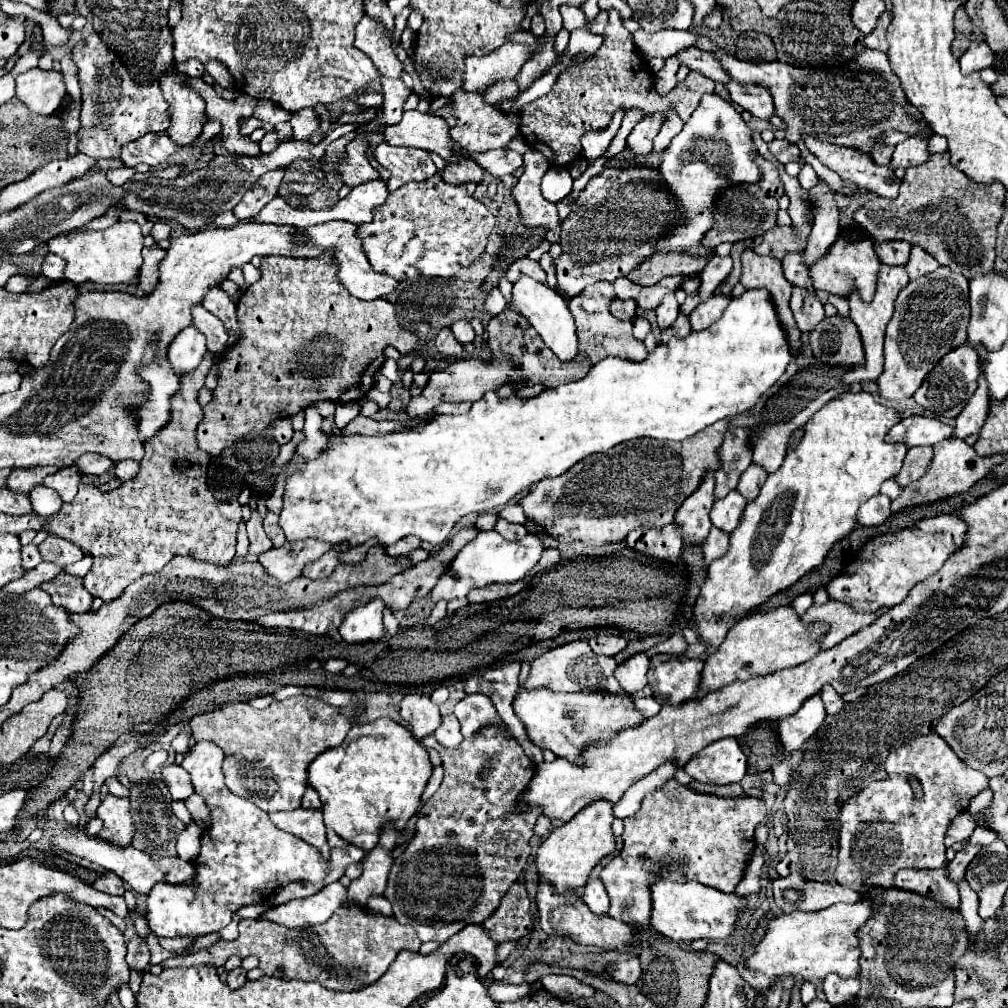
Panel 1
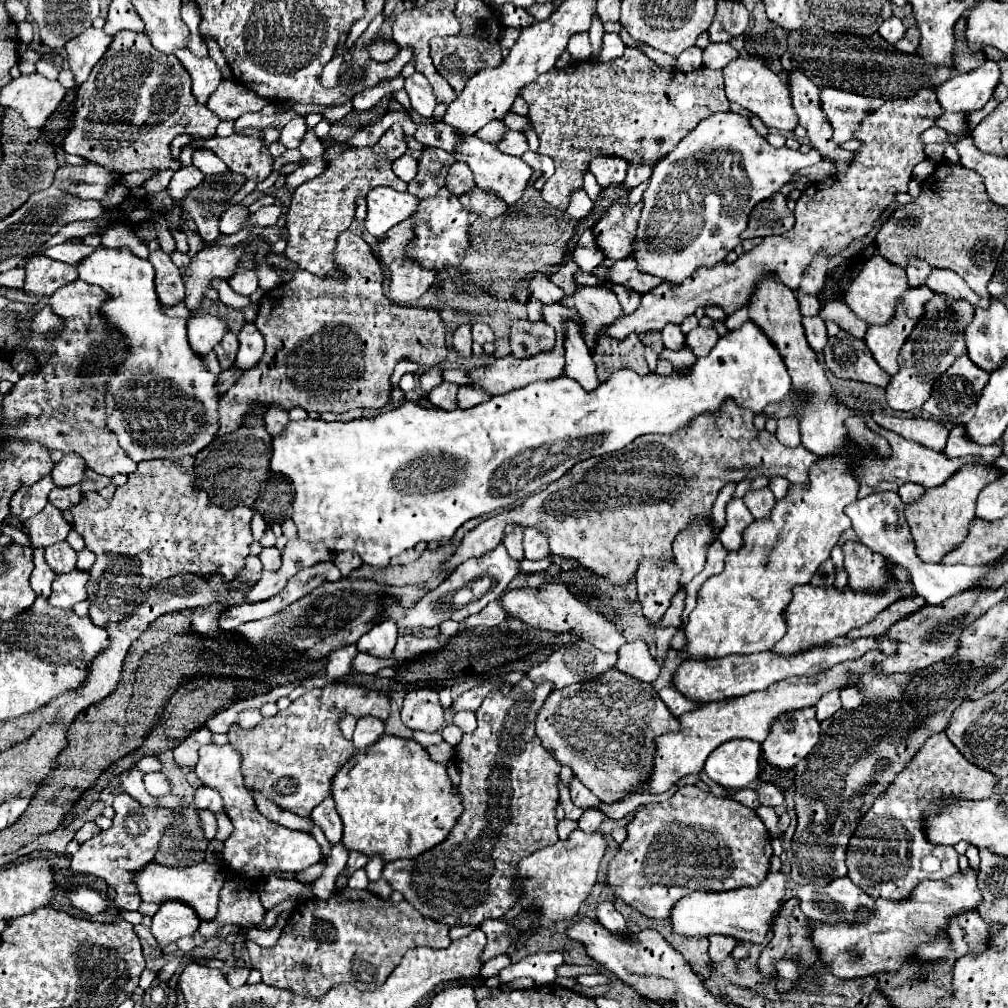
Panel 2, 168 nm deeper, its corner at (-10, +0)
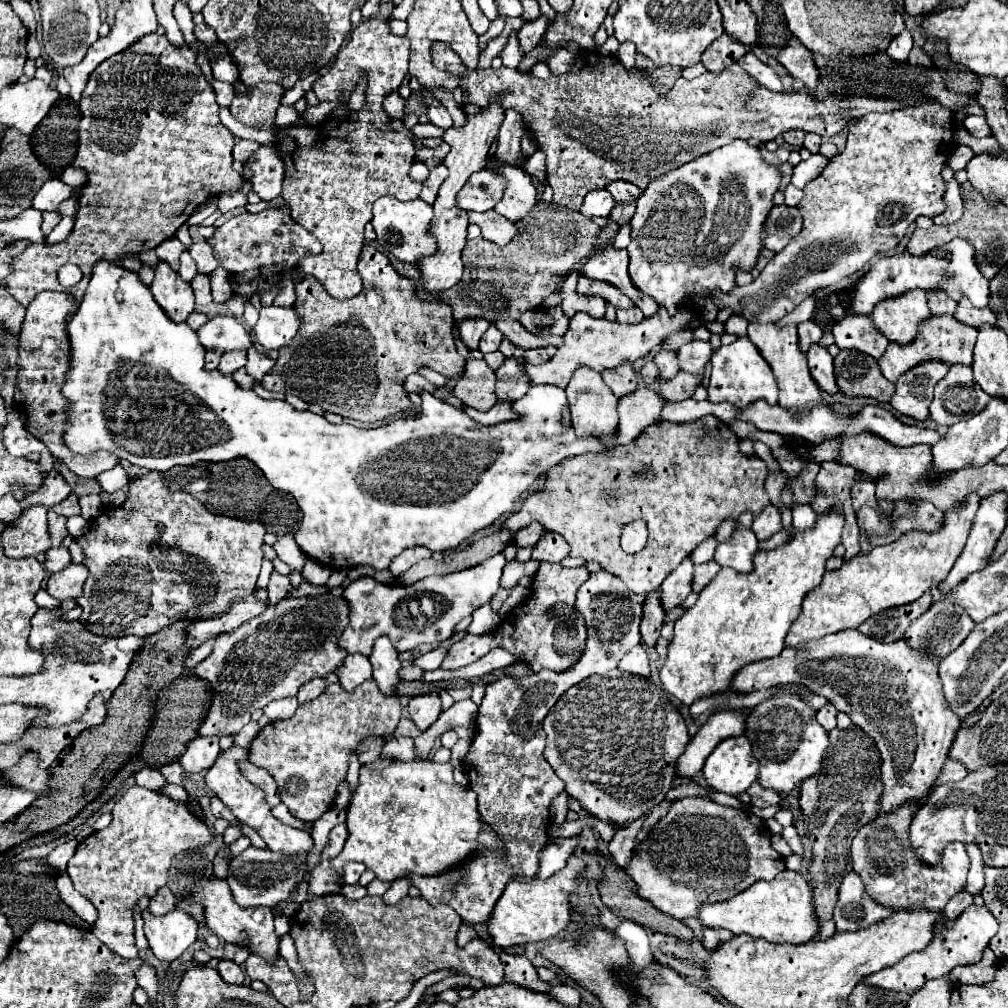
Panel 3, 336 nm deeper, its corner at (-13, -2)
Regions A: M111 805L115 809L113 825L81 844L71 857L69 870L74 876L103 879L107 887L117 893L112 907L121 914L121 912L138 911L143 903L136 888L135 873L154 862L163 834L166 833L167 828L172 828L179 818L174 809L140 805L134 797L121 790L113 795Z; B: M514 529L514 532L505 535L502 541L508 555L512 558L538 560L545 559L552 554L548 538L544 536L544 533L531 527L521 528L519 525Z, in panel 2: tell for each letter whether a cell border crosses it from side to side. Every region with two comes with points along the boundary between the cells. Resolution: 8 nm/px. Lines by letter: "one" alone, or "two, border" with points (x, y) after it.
A: one
B: two, border (524, 528), (522, 530), (524, 558)

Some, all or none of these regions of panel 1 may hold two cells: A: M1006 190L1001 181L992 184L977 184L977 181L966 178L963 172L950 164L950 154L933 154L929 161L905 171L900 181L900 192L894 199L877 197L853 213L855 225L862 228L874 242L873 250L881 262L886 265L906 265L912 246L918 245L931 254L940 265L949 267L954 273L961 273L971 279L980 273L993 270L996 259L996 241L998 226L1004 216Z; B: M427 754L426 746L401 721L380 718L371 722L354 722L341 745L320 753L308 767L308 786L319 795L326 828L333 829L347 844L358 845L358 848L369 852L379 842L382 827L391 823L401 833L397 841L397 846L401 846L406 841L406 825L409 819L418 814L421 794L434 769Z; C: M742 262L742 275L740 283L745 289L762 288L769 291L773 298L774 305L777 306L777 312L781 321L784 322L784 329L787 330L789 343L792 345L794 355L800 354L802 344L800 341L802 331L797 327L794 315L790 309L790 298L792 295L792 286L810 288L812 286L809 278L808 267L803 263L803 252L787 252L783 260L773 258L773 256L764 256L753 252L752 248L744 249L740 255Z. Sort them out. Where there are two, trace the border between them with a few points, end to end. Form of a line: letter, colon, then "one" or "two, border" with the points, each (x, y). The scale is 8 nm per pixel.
A: two, border (874, 242), (888, 239), (904, 239), (912, 245)
B: one
C: two, border (782, 260), (783, 274), (792, 285)

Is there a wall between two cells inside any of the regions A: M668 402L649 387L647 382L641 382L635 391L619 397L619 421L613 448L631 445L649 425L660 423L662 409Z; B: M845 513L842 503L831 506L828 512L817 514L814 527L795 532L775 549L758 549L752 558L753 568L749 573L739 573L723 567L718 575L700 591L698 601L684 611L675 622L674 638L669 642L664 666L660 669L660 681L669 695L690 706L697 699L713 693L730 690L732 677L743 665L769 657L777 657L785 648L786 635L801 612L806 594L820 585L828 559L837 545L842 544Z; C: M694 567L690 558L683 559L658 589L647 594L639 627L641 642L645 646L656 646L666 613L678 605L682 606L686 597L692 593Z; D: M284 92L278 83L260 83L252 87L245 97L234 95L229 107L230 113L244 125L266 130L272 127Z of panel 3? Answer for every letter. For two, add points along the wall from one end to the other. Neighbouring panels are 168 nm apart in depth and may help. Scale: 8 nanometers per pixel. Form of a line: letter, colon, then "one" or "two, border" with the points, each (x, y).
A: one
B: one
C: two, border (659, 587), (661, 605), (667, 611)
D: one

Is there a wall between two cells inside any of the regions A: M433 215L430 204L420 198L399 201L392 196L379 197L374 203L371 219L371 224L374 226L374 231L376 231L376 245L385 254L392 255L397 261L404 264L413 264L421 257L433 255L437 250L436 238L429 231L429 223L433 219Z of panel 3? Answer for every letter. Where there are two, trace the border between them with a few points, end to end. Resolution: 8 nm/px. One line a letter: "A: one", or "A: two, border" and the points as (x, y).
A: one

